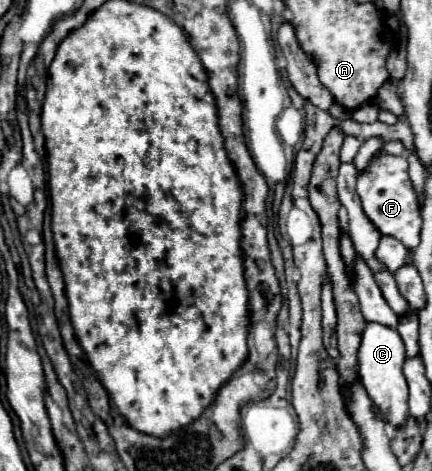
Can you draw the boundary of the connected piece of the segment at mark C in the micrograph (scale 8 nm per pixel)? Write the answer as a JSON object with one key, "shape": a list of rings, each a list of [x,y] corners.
{"shape":[[[368,322],[362,334],[362,344],[358,350],[358,366],[360,366],[360,382],[366,388],[370,400],[386,414],[386,422],[394,426],[402,426],[408,416],[408,386],[402,374],[402,366],[406,362],[406,348],[396,328]]]}

